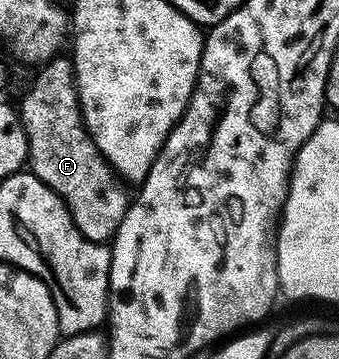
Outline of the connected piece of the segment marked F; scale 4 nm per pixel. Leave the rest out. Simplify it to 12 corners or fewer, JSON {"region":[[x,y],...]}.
{"region":[[74,65],[37,68],[20,118],[28,167],[88,241],[132,199],[86,131]]}

